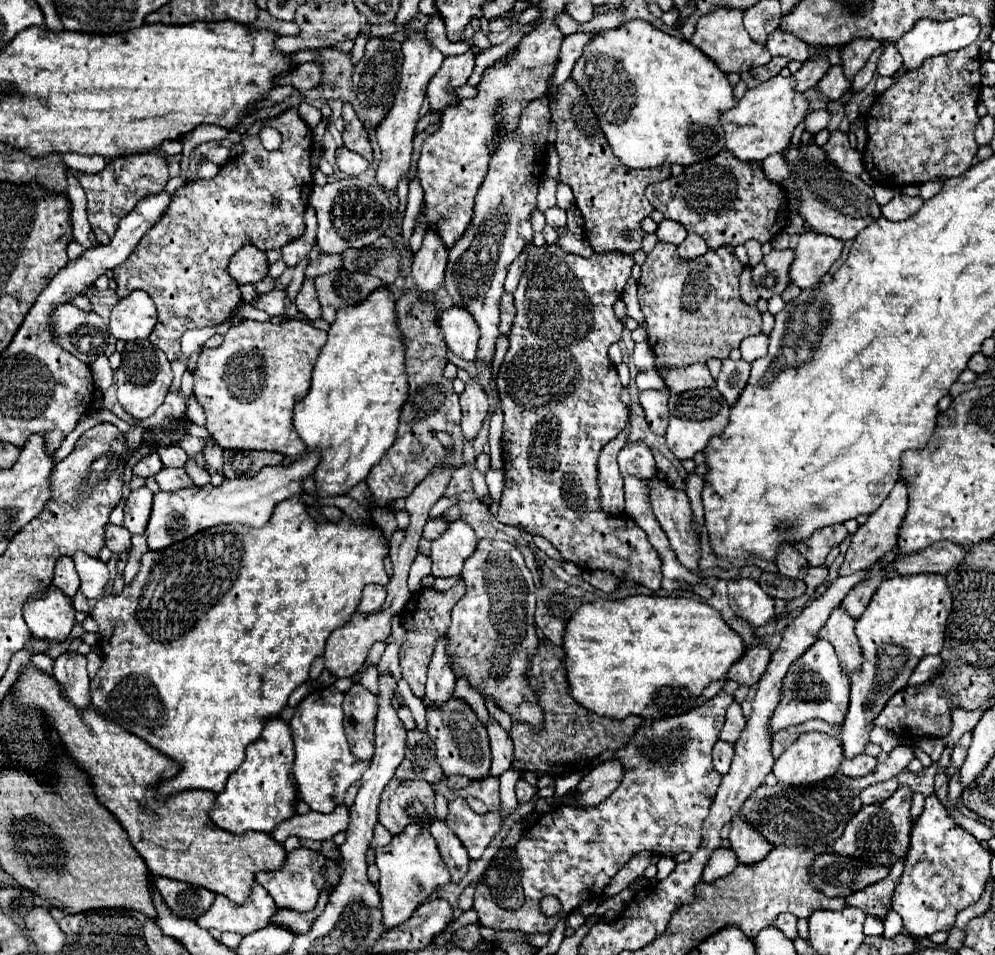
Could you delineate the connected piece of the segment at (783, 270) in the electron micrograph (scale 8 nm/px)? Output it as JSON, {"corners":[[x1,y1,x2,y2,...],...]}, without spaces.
{"corners":[[771,250,757,266,751,268,751,278,761,298,769,300,787,288,787,272,793,256,793,250]]}

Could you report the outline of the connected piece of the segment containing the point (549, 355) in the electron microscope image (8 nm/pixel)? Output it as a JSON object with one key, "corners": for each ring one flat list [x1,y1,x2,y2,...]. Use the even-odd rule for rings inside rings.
{"corners":[[533,244,527,246,527,252,529,252,529,260,527,260,525,274,523,274,523,280,521,280,521,290,523,290,521,294,525,294,525,296,515,296,517,318,515,318,515,328,511,330,511,346,509,346,509,350,505,354,505,360,503,360,501,368,499,368,499,374,497,374,497,388,499,388,499,396,501,396,501,410,503,410,503,416,505,416,505,422,503,422,503,440,501,440,503,462,505,462,505,468,503,468,505,470,505,488,503,488,503,496,501,496,497,520,503,522,503,524,509,524,509,526,515,526,515,528,519,528,519,530,523,530,527,534,539,534,539,536,543,536,545,540,549,540,561,552,561,556,567,562,573,562,573,564,577,564,583,570,585,570,585,564,587,564,587,570,609,570,609,572,613,572,621,580,629,578,629,582,637,582,637,584,643,584,643,586,647,586,651,590,659,590,661,588,661,580,663,580,659,552,649,544,647,538,643,538,643,530,637,524,617,524,621,518,605,514,605,510,601,510,599,504,597,504,599,502,599,482,597,482,597,458,599,458,599,450,625,428,627,418,629,418,629,408,619,398,623,386,619,382,617,370,613,368,613,364,611,364,611,360,607,356,607,348,613,342,621,340,623,326,621,326,621,322,613,314,613,304,621,298,623,286,625,286,625,282,631,276,631,268,633,268,635,260,629,258,629,256,623,256,623,254,591,256,587,260,587,258,577,256,577,254,563,252,559,246,535,248]]}

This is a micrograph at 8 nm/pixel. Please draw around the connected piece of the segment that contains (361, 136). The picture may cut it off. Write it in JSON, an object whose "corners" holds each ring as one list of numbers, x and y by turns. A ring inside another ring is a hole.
{"corners":[[343,104,343,120,345,120,345,130,343,130,343,144,345,148,357,152,365,160,373,160,373,150,369,144,369,134,363,126,363,122,357,118,355,110,351,104]]}

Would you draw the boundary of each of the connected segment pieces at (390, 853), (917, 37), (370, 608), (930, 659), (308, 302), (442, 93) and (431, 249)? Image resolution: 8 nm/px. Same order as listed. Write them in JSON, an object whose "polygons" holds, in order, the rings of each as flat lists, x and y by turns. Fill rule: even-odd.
{"polygons":[[[409,824,401,834,393,836,393,840,387,846,376,848,375,856,375,864,381,872,379,894,383,900,383,922,387,928,403,924,415,912,415,908,431,896,435,886,451,882,451,876,441,860,435,838,423,826]],[[959,16,959,18,947,20,947,22,935,22,935,20,923,18,907,34,903,34,897,40,897,50,903,56,903,62,905,62,907,70,913,70,927,58,933,58,933,56,969,46,977,36,979,36,979,22,971,16]],[[371,584,363,590,363,598,361,598,361,604,359,604,359,612,361,614,371,614,371,612,377,612,377,608,383,604,385,600,385,588,379,586,379,584]],[[925,656,919,662,919,668,915,668,913,676,911,676,911,686,919,686,931,678,935,678,939,674,941,668,941,656]],[[305,278,299,294,295,298,295,306,301,314,305,314,307,320,317,320,321,316,321,306,319,306,319,300,317,300,313,278]],[[465,52,461,56,449,56,443,60,443,66,433,76,427,88,431,112,441,116,441,112,447,106,459,102,459,98,455,96,455,90,467,84,467,78,471,76,473,66,475,66,475,56,471,52]],[[427,228,419,252,413,256,413,280,421,292,433,292,443,284,447,248,435,228]]]}

